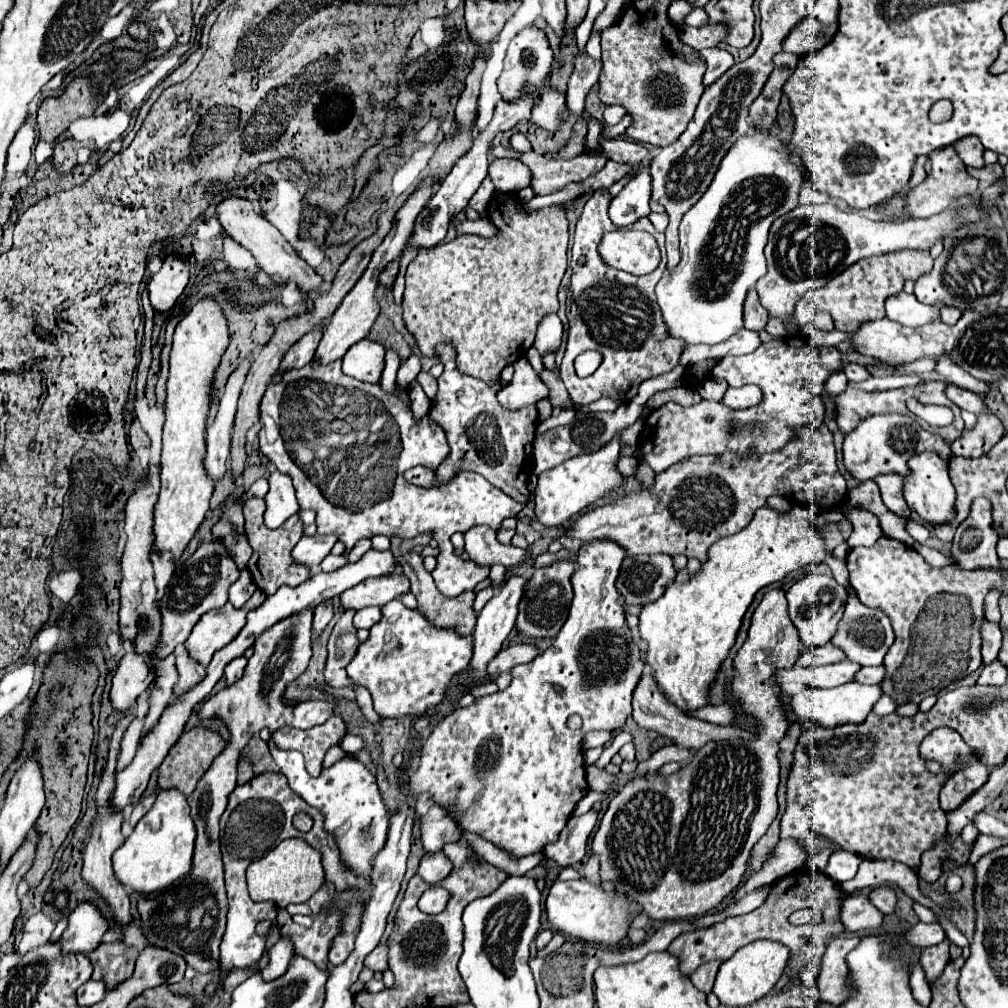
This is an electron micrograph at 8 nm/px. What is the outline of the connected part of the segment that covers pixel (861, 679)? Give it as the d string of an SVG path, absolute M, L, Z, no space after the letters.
M879 665L879 667L863 667L855 673L855 681L857 683L881 683L885 675L885 669Z

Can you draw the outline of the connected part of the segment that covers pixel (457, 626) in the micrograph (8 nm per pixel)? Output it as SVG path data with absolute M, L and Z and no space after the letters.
M423 533L423 535L419 535L419 537L407 539L407 541L397 541L397 539L393 537L393 539L391 539L391 553L397 557L397 561L401 561L403 573L409 577L409 581L411 581L411 591L413 591L415 597L417 597L417 603L419 603L417 609L425 615L425 619L427 619L433 627L437 627L437 629L455 629L455 633L467 637L467 635L473 633L475 621L477 621L477 613L475 613L475 609L473 609L475 593L473 593L473 591L465 591L465 593L461 593L461 595L457 595L457 597L453 597L453 599L441 597L441 593L437 591L437 587L435 587L435 583L433 583L431 573L427 573L427 571L423 569L423 555L417 553L417 551L413 551L413 547L417 547L417 545L425 547L429 541L431 541L431 535L429 535L429 533Z

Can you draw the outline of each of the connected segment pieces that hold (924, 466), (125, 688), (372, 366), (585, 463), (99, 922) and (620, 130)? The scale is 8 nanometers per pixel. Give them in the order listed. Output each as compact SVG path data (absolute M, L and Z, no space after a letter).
M921 453L909 461L911 477L905 477L905 501L907 505L929 525L937 527L949 523L955 517L955 487L949 481L947 465L935 453Z
M125 653L119 661L119 667L111 683L111 707L117 713L125 713L135 699L149 687L153 681L153 669L147 655Z
M359 341L343 355L343 371L349 377L377 383L385 369L385 347L377 341Z
M615 437L609 445L605 445L605 449L597 453L573 457L569 461L563 461L563 465L557 465L555 469L541 473L535 489L535 519L545 527L563 529L571 517L579 515L595 501L617 491L625 483L625 477L617 469L619 447L619 437Z
M81 903L69 915L69 925L63 931L59 945L61 953L91 953L107 931L107 921L91 903Z
M627 114L623 117L621 122L615 126L605 126L602 132L603 138L605 140L611 140L616 136L625 134L625 131L629 125L632 123L632 117L627 116Z

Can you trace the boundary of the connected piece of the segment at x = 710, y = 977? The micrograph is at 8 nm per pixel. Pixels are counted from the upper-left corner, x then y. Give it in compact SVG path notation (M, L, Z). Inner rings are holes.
M711 961L711 963L707 963L707 965L701 965L701 969L697 969L697 971L691 975L691 983L693 983L699 991L703 991L703 993L711 993L719 965L721 965L721 963L717 963L717 961Z

